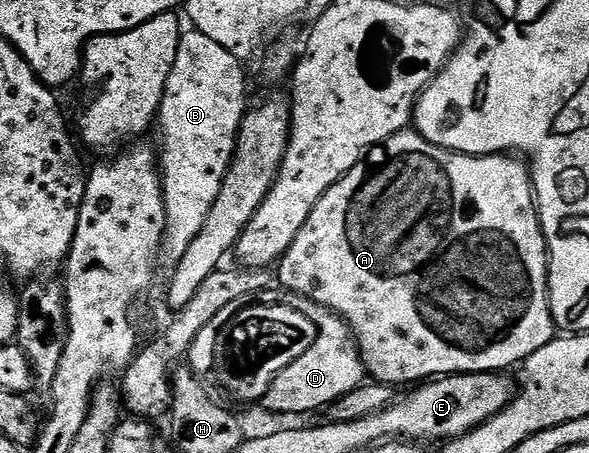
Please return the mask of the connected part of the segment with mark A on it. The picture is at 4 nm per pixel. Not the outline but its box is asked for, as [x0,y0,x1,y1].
[278,129,557,385]

